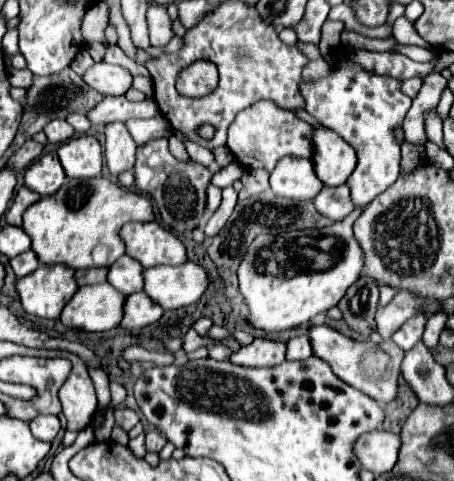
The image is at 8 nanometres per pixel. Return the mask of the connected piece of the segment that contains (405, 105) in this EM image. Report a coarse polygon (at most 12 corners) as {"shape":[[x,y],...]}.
{"shape":[[338,62],[300,84],[306,112],[356,150],[346,184],[368,206],[398,178],[396,78]]}

